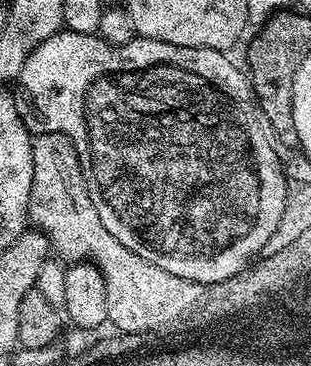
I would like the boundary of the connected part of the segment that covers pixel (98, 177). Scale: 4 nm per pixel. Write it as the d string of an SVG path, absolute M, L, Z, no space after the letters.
M63 30L40 42L40 46L36 46L32 54L28 54L28 62L24 62L16 81L19 92L16 96L18 113L31 133L59 132L72 142L80 158L86 189L108 234L112 234L112 238L132 250L132 254L140 254L140 258L152 262L152 266L160 266L160 270L168 270L168 274L176 274L176 278L184 278L193 283L222 282L239 274L242 268L261 253L285 210L288 181L283 172L279 149L272 143L260 119L247 73L238 72L237 66L228 57L226 52L217 52L211 48L172 46L168 42L141 38L132 39L124 45L116 45L103 40L98 34L89 36Z

